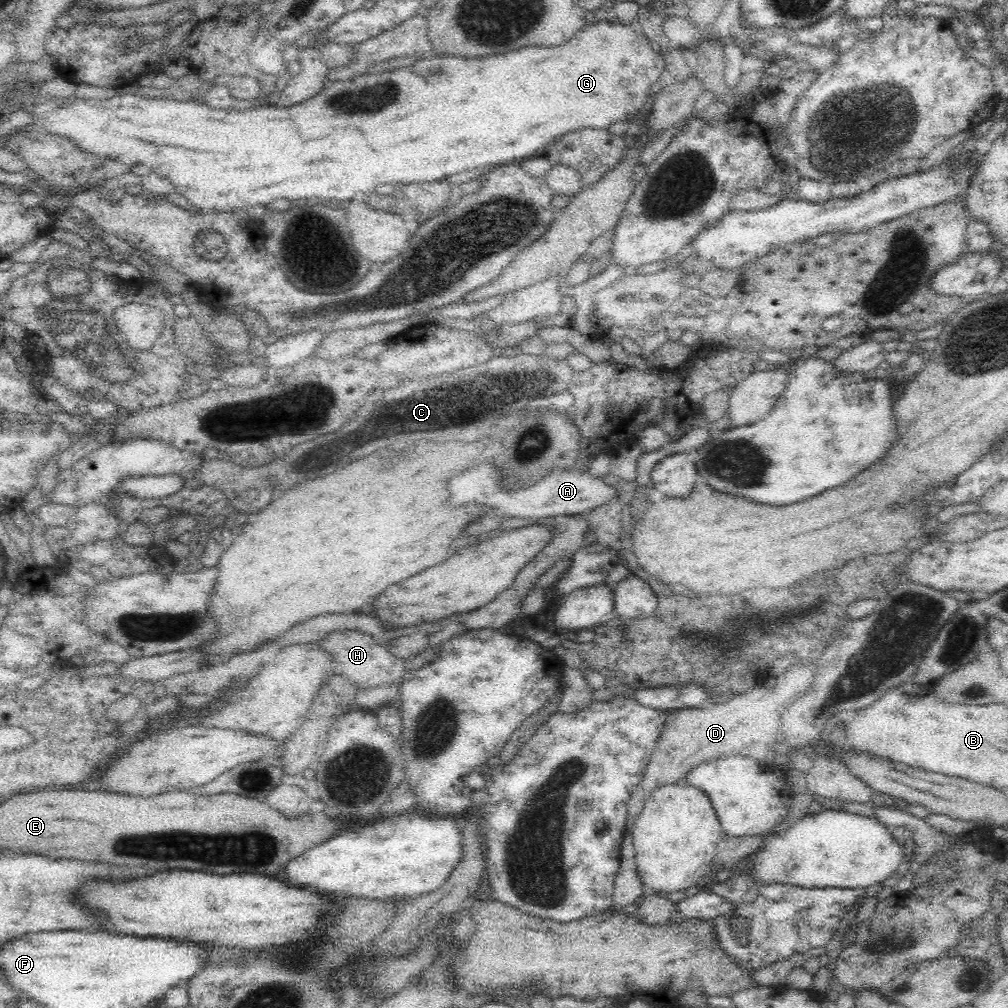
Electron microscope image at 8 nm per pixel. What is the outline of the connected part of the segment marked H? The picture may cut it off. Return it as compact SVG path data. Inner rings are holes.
M344 630L344 632L330 634L328 638L320 640L318 644L331 655L337 672L354 682L358 690L401 680L403 672L410 667L409 661L393 656L387 650L384 642L374 642L372 638L373 636L368 636L358 630L350 630L350 632Z

